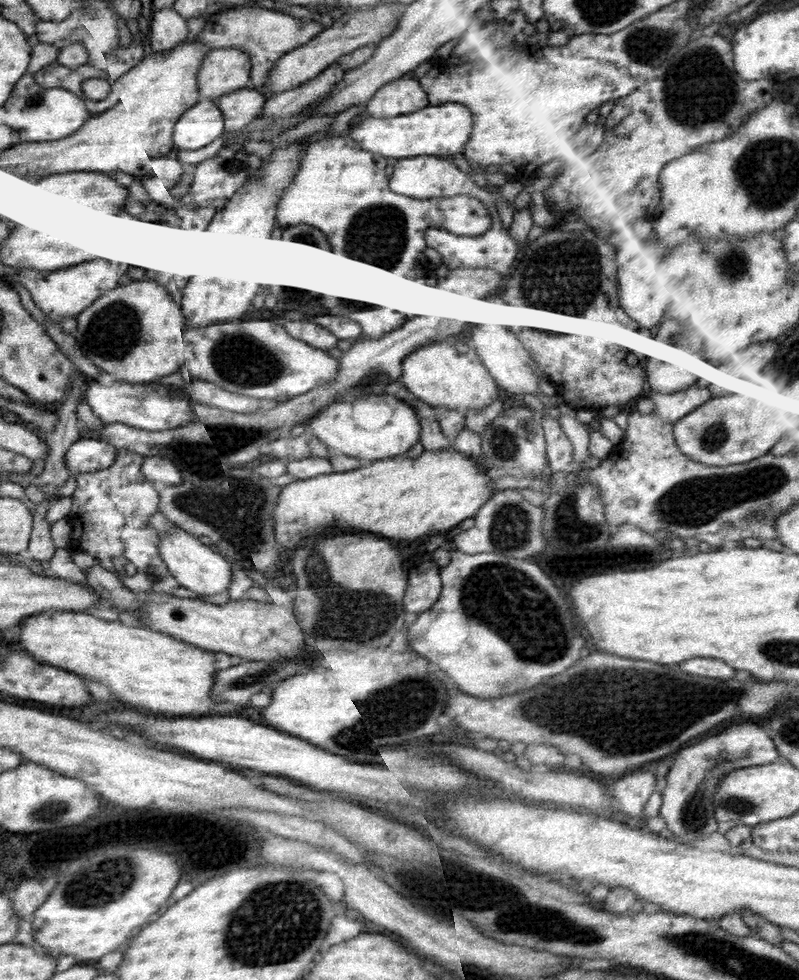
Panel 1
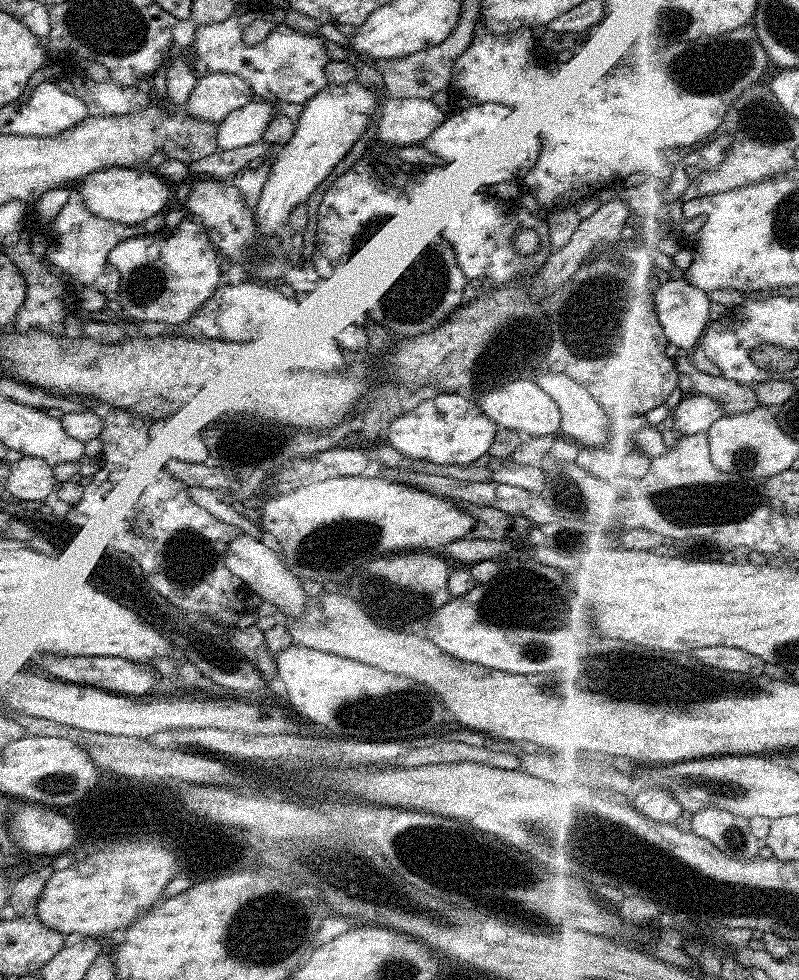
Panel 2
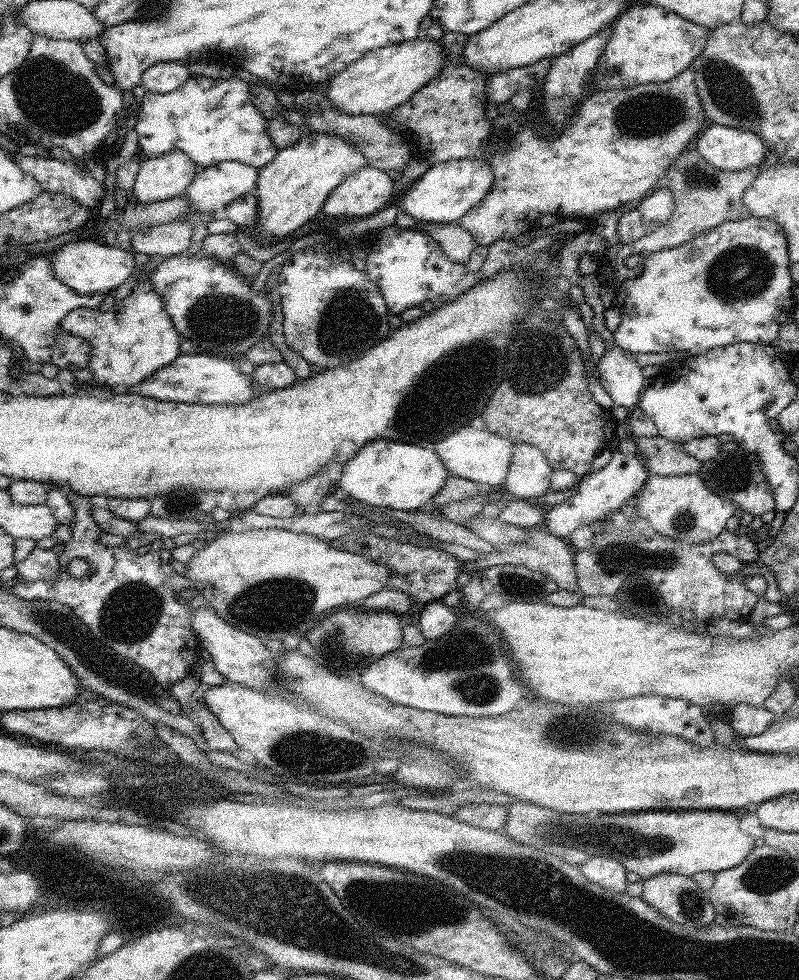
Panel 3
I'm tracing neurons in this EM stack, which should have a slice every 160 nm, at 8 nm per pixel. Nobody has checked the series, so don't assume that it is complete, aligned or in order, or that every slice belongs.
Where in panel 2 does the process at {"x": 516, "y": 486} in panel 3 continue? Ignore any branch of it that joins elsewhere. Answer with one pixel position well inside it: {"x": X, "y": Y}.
{"x": 583, "y": 420}

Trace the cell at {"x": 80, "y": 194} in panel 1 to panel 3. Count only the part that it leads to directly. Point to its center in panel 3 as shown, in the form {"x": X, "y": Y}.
{"x": 93, "y": 268}

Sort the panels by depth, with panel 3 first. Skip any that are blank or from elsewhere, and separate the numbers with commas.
3, 2, 1

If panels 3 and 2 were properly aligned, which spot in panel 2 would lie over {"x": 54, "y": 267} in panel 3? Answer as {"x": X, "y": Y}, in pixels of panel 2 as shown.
{"x": 102, "y": 199}

